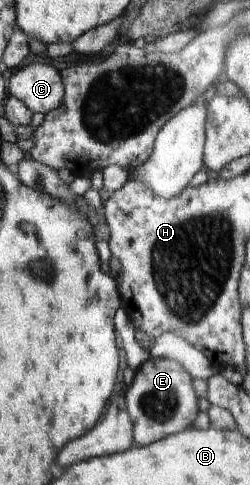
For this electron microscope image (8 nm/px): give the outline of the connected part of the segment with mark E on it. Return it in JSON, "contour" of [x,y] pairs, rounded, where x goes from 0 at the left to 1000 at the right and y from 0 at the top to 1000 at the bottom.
{"contour":[[[596,736],[548,759],[540,779],[496,812],[504,843],[532,872],[528,893],[540,915],[576,922],[772,878],[772,868],[800,845],[768,781],[768,775],[732,759],[728,751],[716,751],[704,742],[652,736],[632,740]]]}

